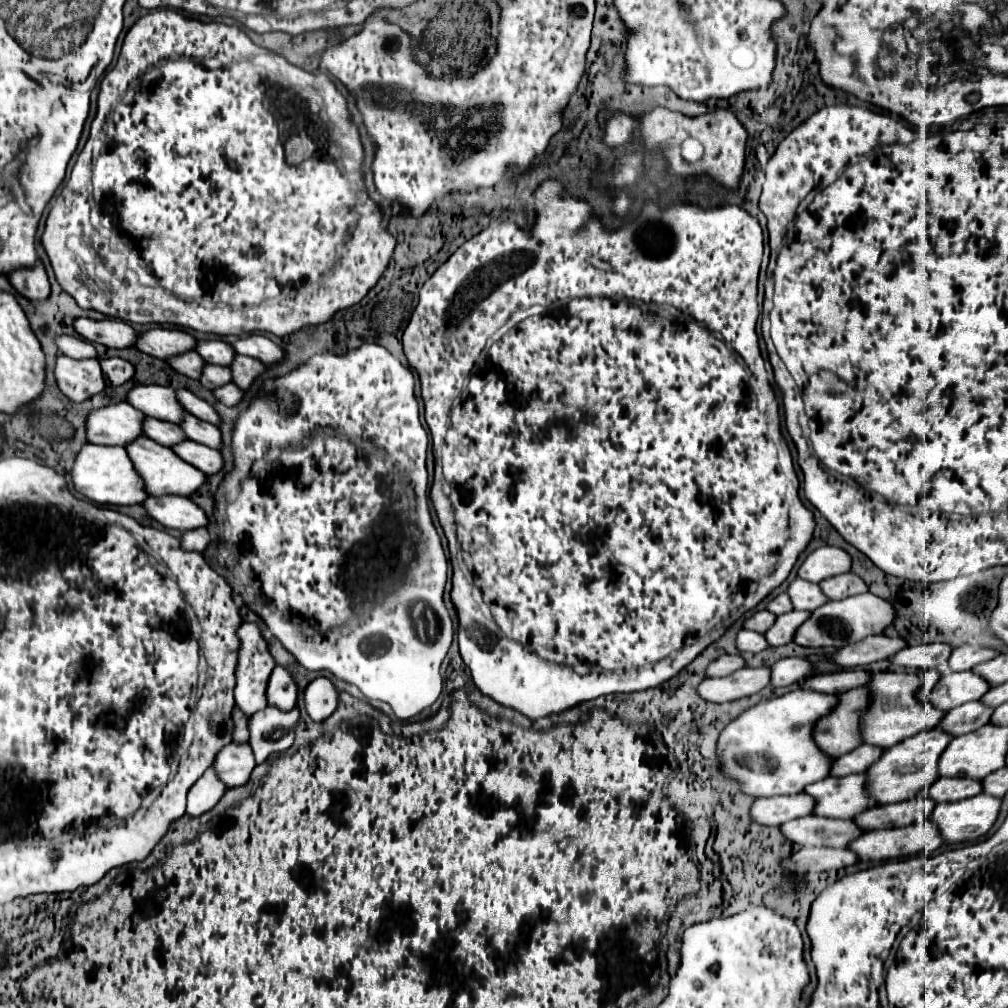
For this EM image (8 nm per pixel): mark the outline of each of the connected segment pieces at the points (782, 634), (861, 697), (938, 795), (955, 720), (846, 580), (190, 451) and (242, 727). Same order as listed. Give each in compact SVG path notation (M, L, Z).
M793 610L789 614L781 614L777 616L777 622L765 632L765 638L771 646L781 646L781 644L789 644L795 636L795 630L811 616L811 612L801 612L801 610Z
M853 688L839 694L839 706L815 724L817 746L831 758L839 758L861 746L861 716L871 702L867 688Z
M961 776L961 778L939 778L929 790L923 792L923 796L941 804L941 802L965 800L965 798L977 796L981 792L983 792L981 780Z
M967 702L955 710L949 710L939 726L945 728L945 732L951 736L969 734L969 732L975 732L975 728L989 724L993 710L995 708L981 702Z
M853 572L827 578L819 586L825 592L825 596L831 598L831 600L843 600L843 598L857 596L857 594L863 594L863 592L869 590L869 586Z
M185 440L185 442L177 444L173 450L175 450L175 454L179 458L183 458L187 464L199 468L207 476L217 474L223 468L223 456L221 456L221 452L219 450L213 450L209 446L203 446L199 442Z
M239 706L233 708L233 722L235 722L233 740L235 742L247 742L249 740L249 718L239 710Z

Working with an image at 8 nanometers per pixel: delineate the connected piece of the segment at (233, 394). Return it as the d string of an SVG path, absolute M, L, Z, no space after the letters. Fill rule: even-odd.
M225 384L223 388L217 388L217 390L213 390L213 394L215 394L215 398L217 400L221 400L225 406L237 406L241 400L243 400L243 390L239 390L237 388L237 384Z

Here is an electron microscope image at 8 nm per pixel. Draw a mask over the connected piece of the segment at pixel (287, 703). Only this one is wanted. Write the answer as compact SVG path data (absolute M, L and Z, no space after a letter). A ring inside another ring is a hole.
M277 666L271 674L267 700L269 704L275 704L277 708L283 708L283 710L291 710L297 704L297 684L293 682L291 674L283 666Z

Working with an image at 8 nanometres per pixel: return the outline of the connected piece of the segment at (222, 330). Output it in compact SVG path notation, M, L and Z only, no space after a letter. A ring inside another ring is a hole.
M155 10L155 12L149 12L147 16L139 18L133 24L133 28L125 34L121 54L119 54L115 68L111 72L107 72L101 82L99 114L95 116L91 140L87 142L87 148L85 148L85 152L87 152L85 156L89 156L89 162L81 160L81 164L77 164L77 168L71 172L69 182L65 184L61 194L55 198L53 208L45 222L45 232L43 232L41 242L49 256L49 262L53 266L57 282L63 286L63 290L67 294L71 294L75 298L75 302L83 310L97 310L105 316L121 318L131 324L173 324L173 326L183 326L183 328L191 328L191 330L197 330L203 334L217 334L217 336L229 336L229 334L239 336L239 334L249 334L249 332L271 332L275 336L289 336L293 332L299 332L301 328L325 324L333 318L335 312L359 304L367 296L367 292L377 284L377 280L383 276L397 240L395 240L395 234L383 226L381 208L365 192L363 170L361 170L365 150L363 150L363 144L359 138L359 130L351 122L351 114L343 112L343 108L347 108L347 100L337 90L337 86L333 84L333 80L327 74L311 74L311 72L305 72L301 68L289 64L283 56L273 54L271 50L265 50L265 48L253 44L251 38L235 24L229 26L223 22L201 22L201 20L187 18L175 10ZM277 116L285 116L285 126L279 124L281 118L277 118ZM289 130L293 130L293 132L297 130L299 144L303 144L303 152L301 152L301 156L297 156L299 164L291 162L285 152L285 142L289 138ZM93 146L101 146L101 154L97 154L97 158L93 158ZM95 164L103 164L103 176L107 176L107 180L103 180L103 184L99 182L99 192L91 192L91 194L95 196L95 200L103 200L105 202L103 206L111 206L113 214L117 214L117 224L119 224L121 234L125 234L137 246L135 250L139 252L141 260L155 274L155 278L159 282L157 288L139 284L137 274L133 270L127 270L125 266L117 278L115 292L107 292L107 290L95 292L93 284L89 282L91 276L85 274L85 266L81 266L77 256L81 256L83 248L89 250L89 248L97 248L97 244L107 244L107 240L101 238L89 222L91 210L89 210L87 200L91 196L89 194L91 168L95 168ZM227 270L229 270L229 282L225 282L225 290L217 290L217 288L221 288L219 286L221 282L207 282L207 280L227 280L227 276L225 276ZM203 296L211 296L215 306L209 306L209 308L199 306L199 302L195 302L195 300L201 300Z

